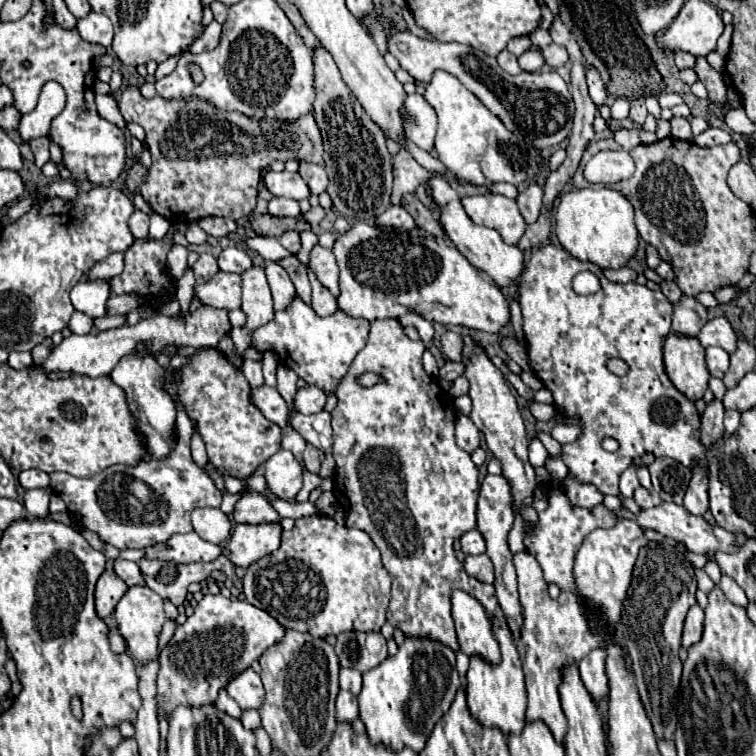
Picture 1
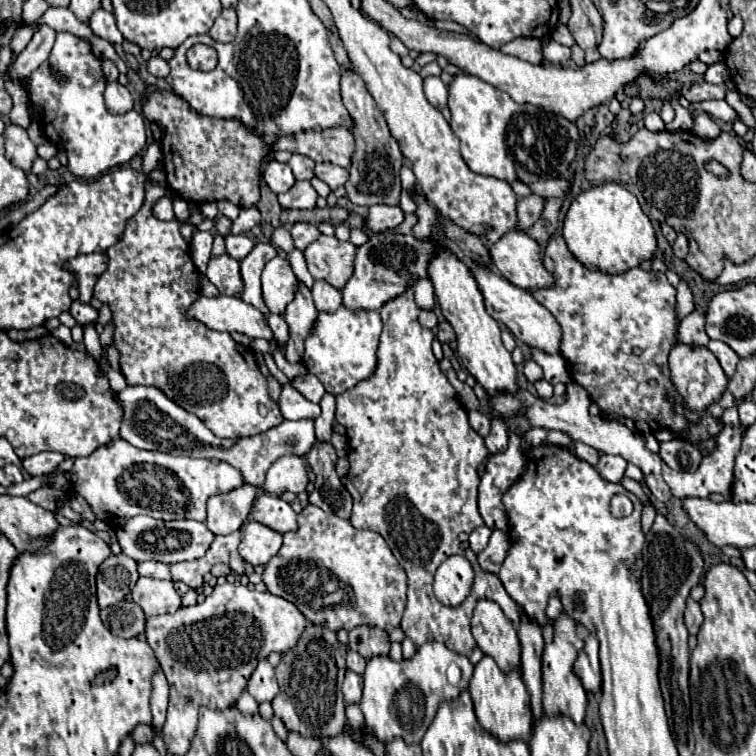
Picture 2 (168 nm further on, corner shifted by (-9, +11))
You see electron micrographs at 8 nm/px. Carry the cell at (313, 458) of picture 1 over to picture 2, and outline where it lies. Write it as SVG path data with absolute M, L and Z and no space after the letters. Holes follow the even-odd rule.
M316 441L308 453L308 465L312 467L316 481L316 491L310 493L310 503L320 507L326 513L332 513L340 519L350 519L352 515L352 497L336 475L336 453L330 443Z

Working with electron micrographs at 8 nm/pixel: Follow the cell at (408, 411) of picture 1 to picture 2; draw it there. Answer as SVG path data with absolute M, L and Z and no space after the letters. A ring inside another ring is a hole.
M406 289L400 297L388 301L388 305L382 305L380 315L384 329L378 345L378 367L370 379L360 381L336 397L336 421L348 429L350 471L346 475L346 487L354 499L350 523L356 529L370 529L380 533L408 575L408 605L400 625L404 637L408 637L416 649L428 641L440 641L448 649L468 657L476 647L476 641L470 633L470 615L478 599L490 599L500 605L514 625L520 623L520 613L512 597L508 597L504 585L500 585L498 575L486 573L482 569L474 569L476 579L472 591L460 607L446 607L434 597L432 581L440 563L450 555L464 555L458 535L462 531L468 533L484 525L478 513L476 497L480 467L488 457L488 449L484 439L470 427L468 413L460 403L454 387L442 375L430 347L434 333L420 327L418 313L420 307L414 301L412 289Z

